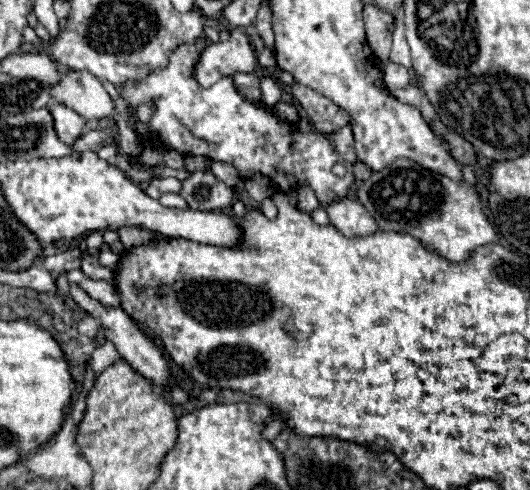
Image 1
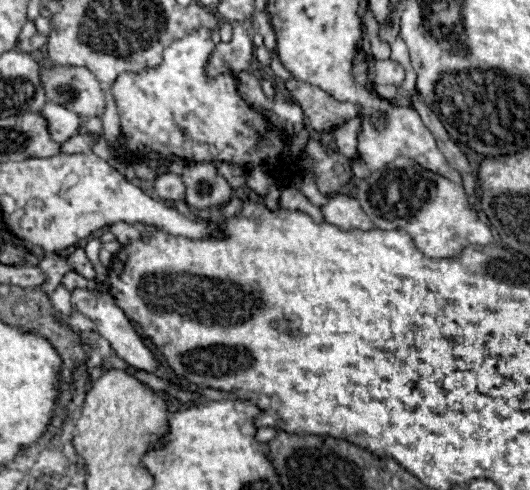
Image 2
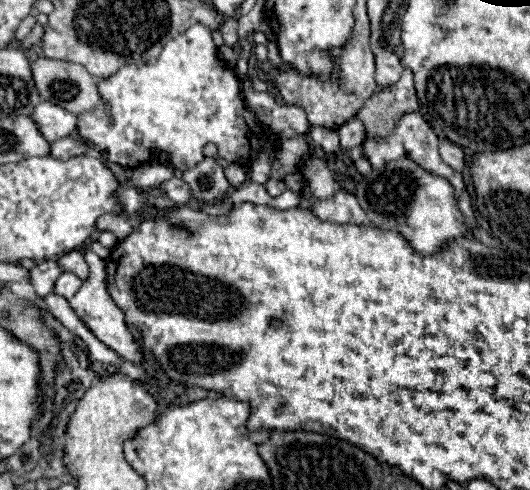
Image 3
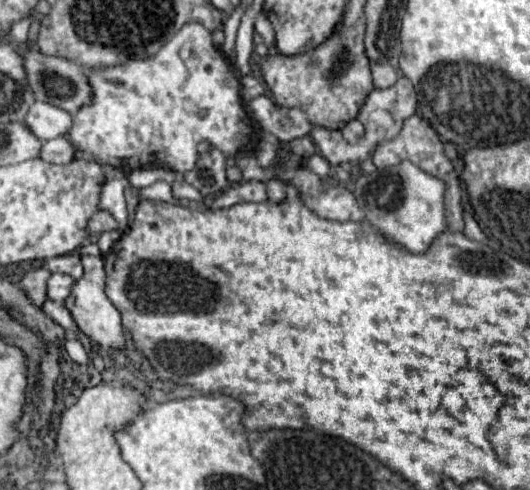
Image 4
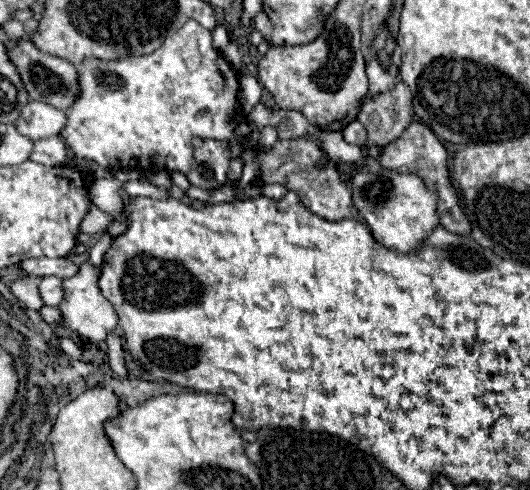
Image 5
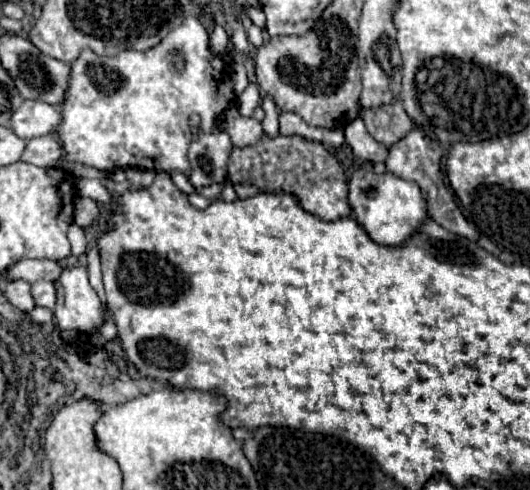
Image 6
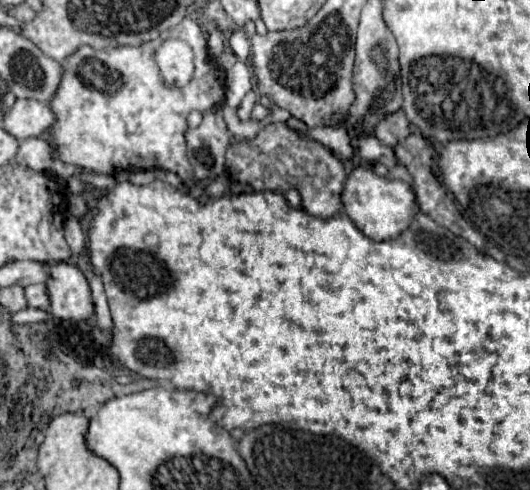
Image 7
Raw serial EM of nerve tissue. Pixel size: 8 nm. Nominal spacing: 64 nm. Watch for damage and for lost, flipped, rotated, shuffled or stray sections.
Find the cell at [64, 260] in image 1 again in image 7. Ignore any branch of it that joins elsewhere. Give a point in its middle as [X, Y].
[12, 298]

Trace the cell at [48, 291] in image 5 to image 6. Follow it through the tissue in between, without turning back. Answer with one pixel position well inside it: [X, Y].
[43, 293]

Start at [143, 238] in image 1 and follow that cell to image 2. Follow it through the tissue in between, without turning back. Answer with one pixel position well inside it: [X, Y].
[124, 232]

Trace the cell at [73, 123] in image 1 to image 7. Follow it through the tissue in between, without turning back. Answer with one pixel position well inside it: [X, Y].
[28, 120]

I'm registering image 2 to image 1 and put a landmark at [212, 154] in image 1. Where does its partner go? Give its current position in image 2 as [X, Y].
[212, 154]

